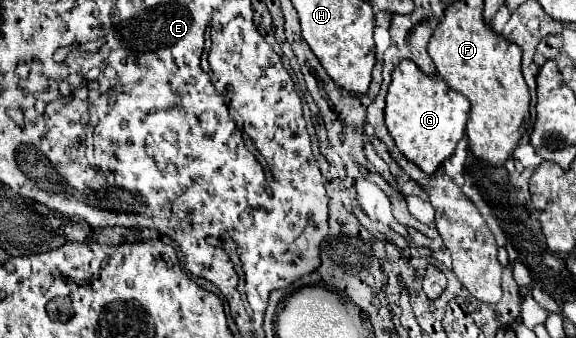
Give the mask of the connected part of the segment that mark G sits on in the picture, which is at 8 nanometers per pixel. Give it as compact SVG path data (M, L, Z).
M401 61L393 69L391 77L385 107L385 125L389 135L409 161L431 175L453 155L459 139L465 135L469 101L461 93L451 91L443 79L439 81L421 73L413 61Z

